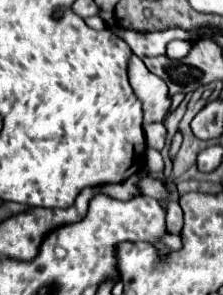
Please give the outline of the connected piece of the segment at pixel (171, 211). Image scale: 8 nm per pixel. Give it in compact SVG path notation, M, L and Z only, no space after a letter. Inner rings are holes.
M172 201L167 205L165 219L167 231L173 234L180 234L184 225L184 217L178 201Z

